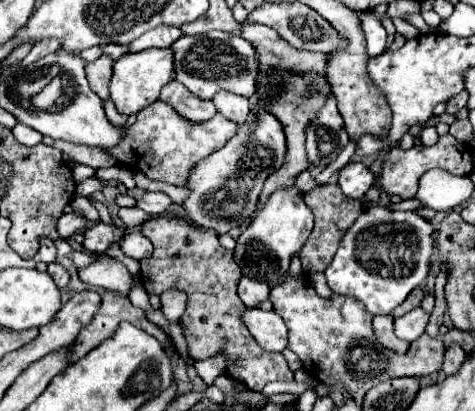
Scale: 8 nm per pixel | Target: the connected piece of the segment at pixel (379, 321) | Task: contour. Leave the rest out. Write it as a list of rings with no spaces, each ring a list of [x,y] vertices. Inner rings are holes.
[[[376,316],[374,318],[374,334],[376,334],[376,342],[386,348],[392,350],[396,354],[406,354],[408,352],[408,344],[404,340],[398,340],[394,336],[394,326],[392,326],[394,318],[392,316]]]

